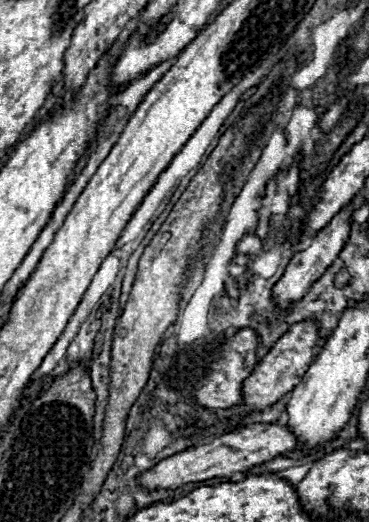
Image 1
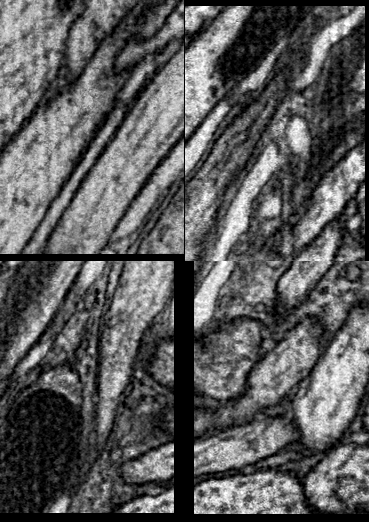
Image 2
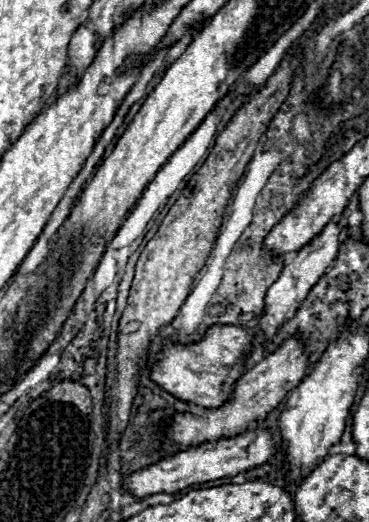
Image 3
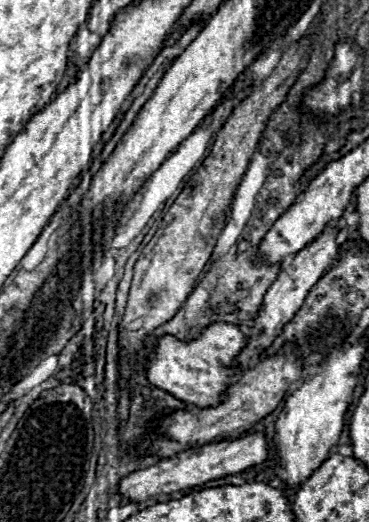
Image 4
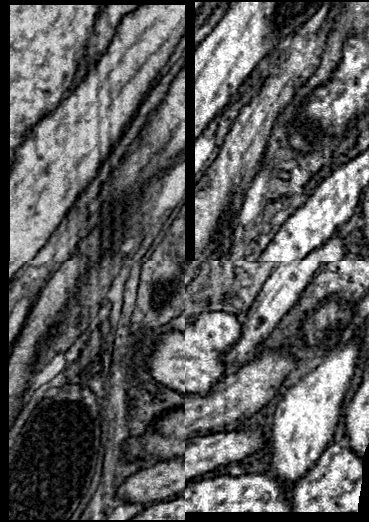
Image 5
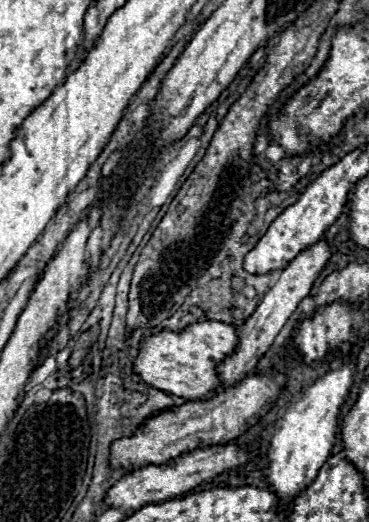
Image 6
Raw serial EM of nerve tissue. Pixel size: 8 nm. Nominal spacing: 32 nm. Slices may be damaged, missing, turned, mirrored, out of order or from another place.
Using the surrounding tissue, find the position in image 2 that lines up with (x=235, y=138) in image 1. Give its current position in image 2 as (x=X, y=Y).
(x=230, y=144)

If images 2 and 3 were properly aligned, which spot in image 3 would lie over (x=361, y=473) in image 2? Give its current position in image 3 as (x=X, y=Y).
(x=352, y=482)

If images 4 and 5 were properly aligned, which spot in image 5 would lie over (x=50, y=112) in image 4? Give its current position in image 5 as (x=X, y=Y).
(x=60, y=116)

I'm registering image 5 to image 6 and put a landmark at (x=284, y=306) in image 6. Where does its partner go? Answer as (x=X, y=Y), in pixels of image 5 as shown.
(x=283, y=296)

